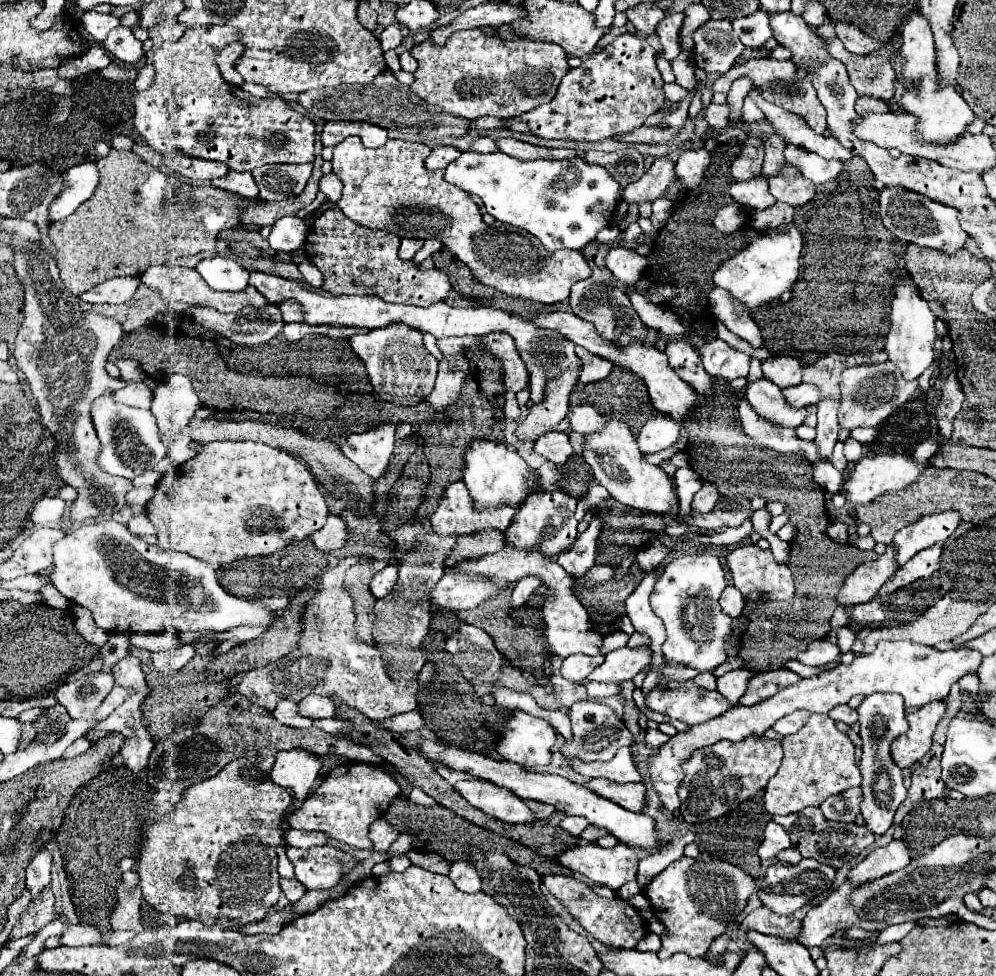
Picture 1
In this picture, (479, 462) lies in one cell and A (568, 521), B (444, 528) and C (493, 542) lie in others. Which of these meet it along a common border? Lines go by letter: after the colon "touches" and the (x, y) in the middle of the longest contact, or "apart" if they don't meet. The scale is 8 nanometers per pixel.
A: touches (523, 501)
B: touches (484, 508)
C: apart

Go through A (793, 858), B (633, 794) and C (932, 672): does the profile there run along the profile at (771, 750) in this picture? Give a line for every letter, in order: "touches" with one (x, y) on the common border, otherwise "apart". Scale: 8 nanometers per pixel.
A: apart
B: apart
C: touches (702, 748)

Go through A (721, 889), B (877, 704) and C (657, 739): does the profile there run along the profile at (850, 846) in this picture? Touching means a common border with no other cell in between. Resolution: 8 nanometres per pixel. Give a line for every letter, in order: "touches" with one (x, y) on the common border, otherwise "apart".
A: apart
B: touches (870, 831)
C: apart

